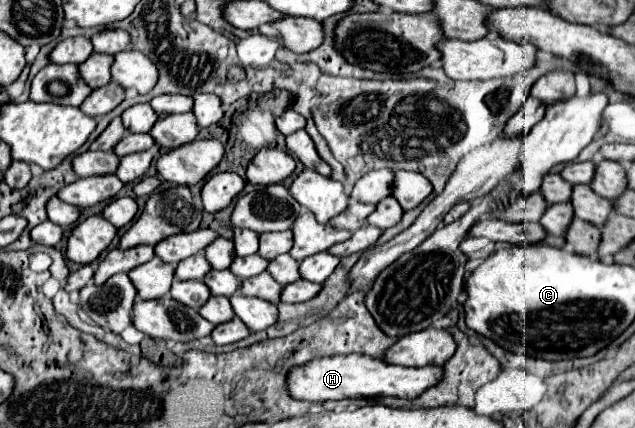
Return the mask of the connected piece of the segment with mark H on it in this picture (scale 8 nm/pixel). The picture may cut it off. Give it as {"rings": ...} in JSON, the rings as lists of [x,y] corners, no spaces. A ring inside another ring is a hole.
{"rings":[[[344,354],[344,356],[326,356],[320,360],[310,360],[300,368],[288,372],[288,394],[294,400],[324,402],[324,400],[344,400],[344,398],[380,398],[380,396],[398,396],[398,398],[416,398],[430,386],[434,386],[442,376],[440,366],[394,366],[384,364],[382,360],[364,356],[364,354]]]}

